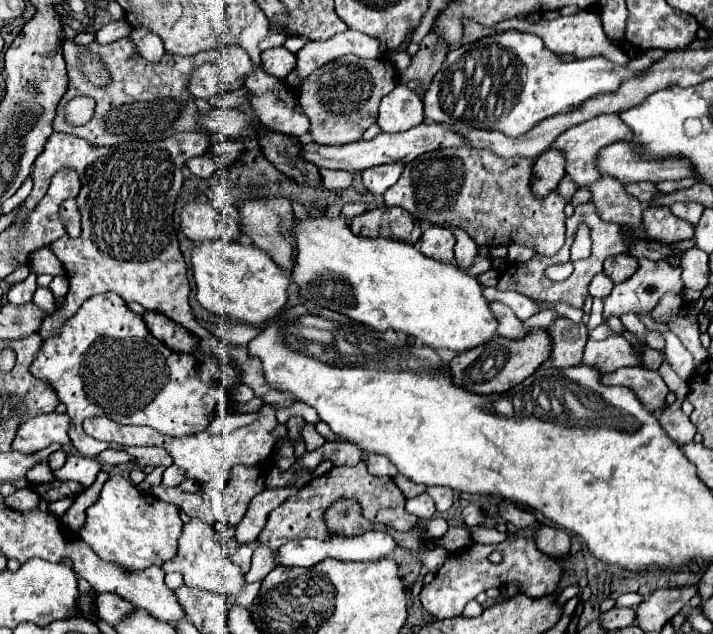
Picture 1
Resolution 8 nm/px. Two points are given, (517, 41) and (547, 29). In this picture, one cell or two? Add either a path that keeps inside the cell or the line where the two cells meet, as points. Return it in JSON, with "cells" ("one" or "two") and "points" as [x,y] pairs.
{"cells":"two","points":[[478,41],[485,36],[490,36],[497,32],[515,29],[520,32],[528,32],[528,34],[540,36],[545,46],[551,52],[560,55]]}

